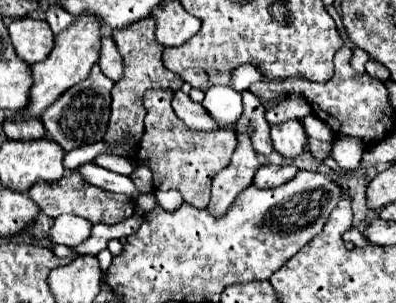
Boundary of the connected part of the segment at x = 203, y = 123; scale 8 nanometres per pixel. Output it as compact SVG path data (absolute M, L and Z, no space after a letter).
M183 91L175 93L173 109L175 109L177 117L191 131L217 131L217 129L233 129L233 131L237 131L237 125L235 127L219 127L219 123L215 123L215 119L211 119L211 115L207 115L207 111L203 111L203 105L191 101L191 97L185 95Z

